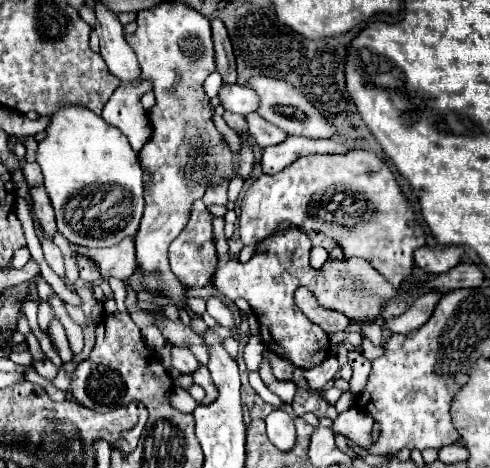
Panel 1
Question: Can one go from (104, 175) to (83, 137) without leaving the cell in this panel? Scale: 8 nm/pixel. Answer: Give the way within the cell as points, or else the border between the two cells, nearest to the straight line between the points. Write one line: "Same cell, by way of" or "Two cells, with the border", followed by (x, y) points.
Same cell, by way of (92, 155)

